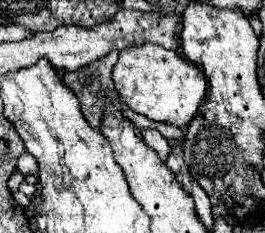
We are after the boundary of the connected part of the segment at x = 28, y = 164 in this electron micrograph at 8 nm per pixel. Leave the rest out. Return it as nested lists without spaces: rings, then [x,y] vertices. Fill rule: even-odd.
[[[23,153],[21,157],[19,157],[19,163],[17,163],[17,167],[19,167],[19,171],[23,173],[23,175],[27,175],[27,173],[31,173],[31,175],[35,175],[37,177],[37,159],[33,157],[33,155],[29,155],[29,153]]]

